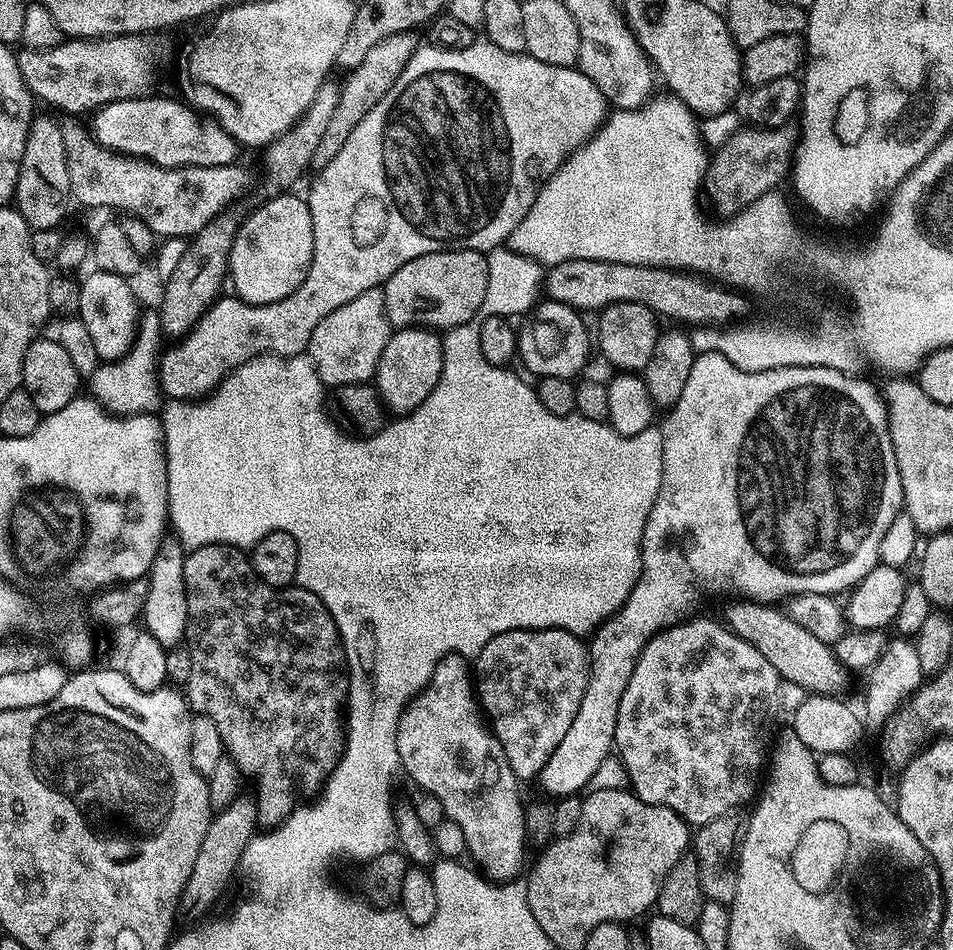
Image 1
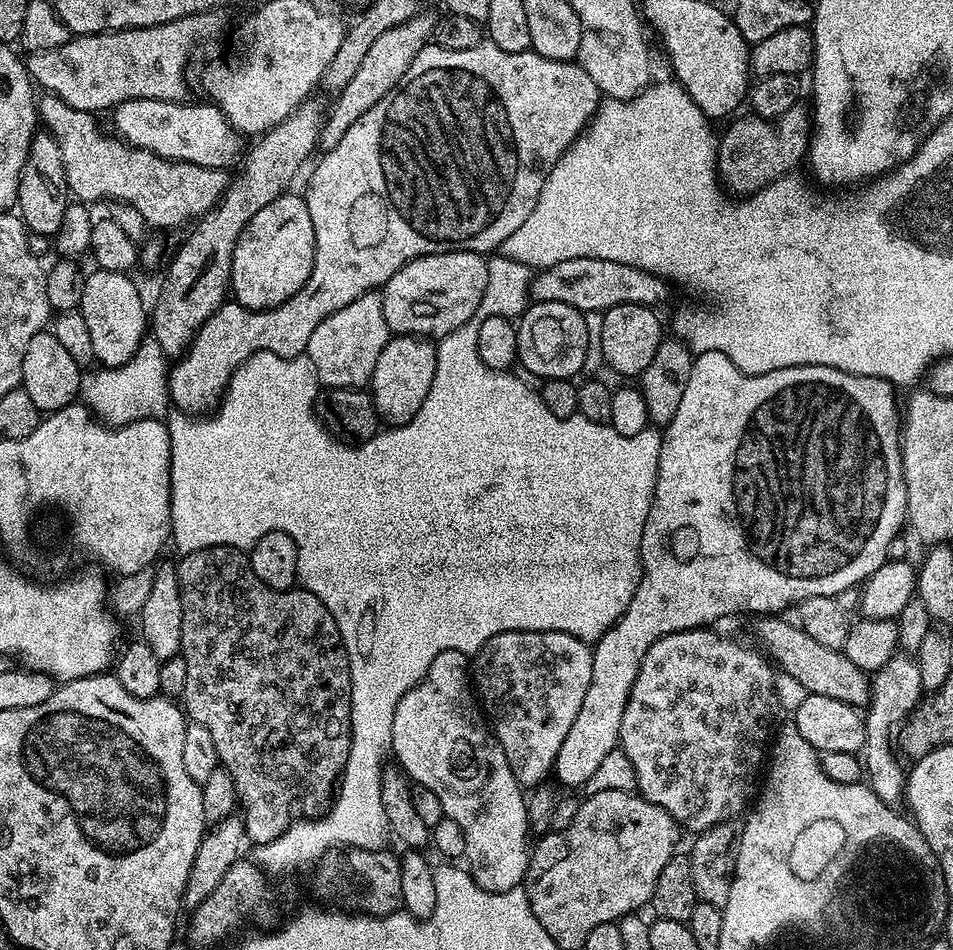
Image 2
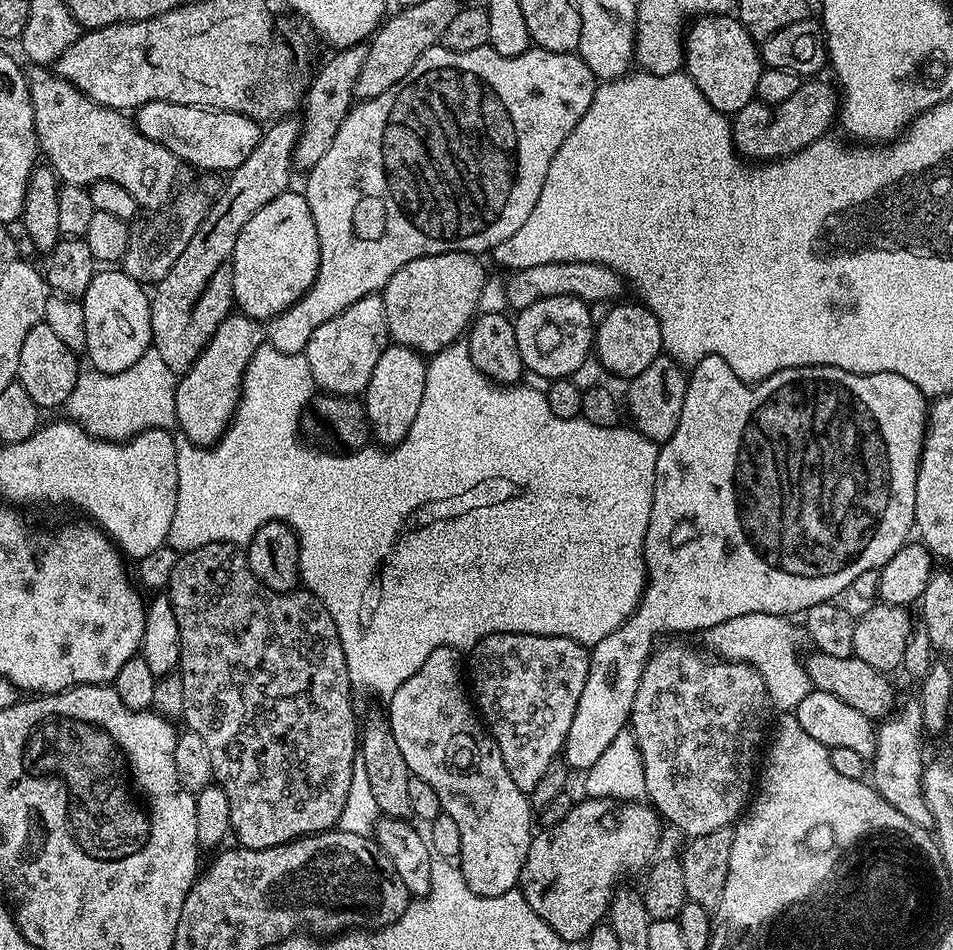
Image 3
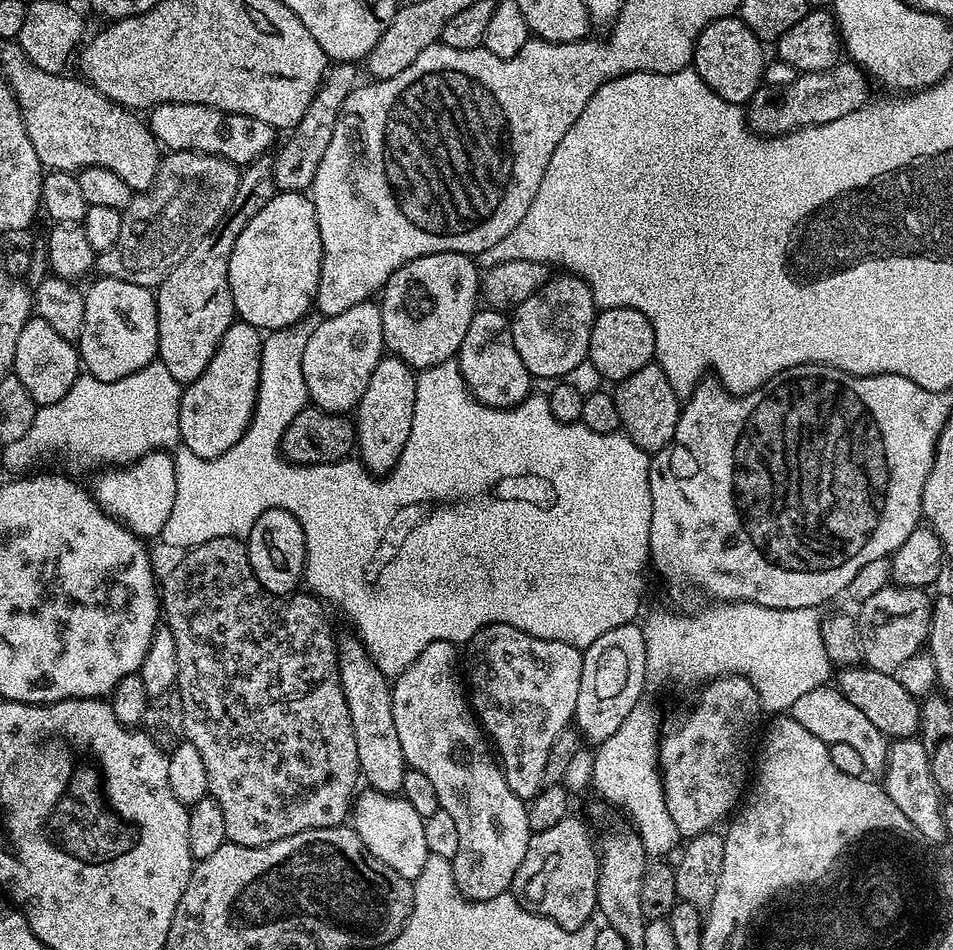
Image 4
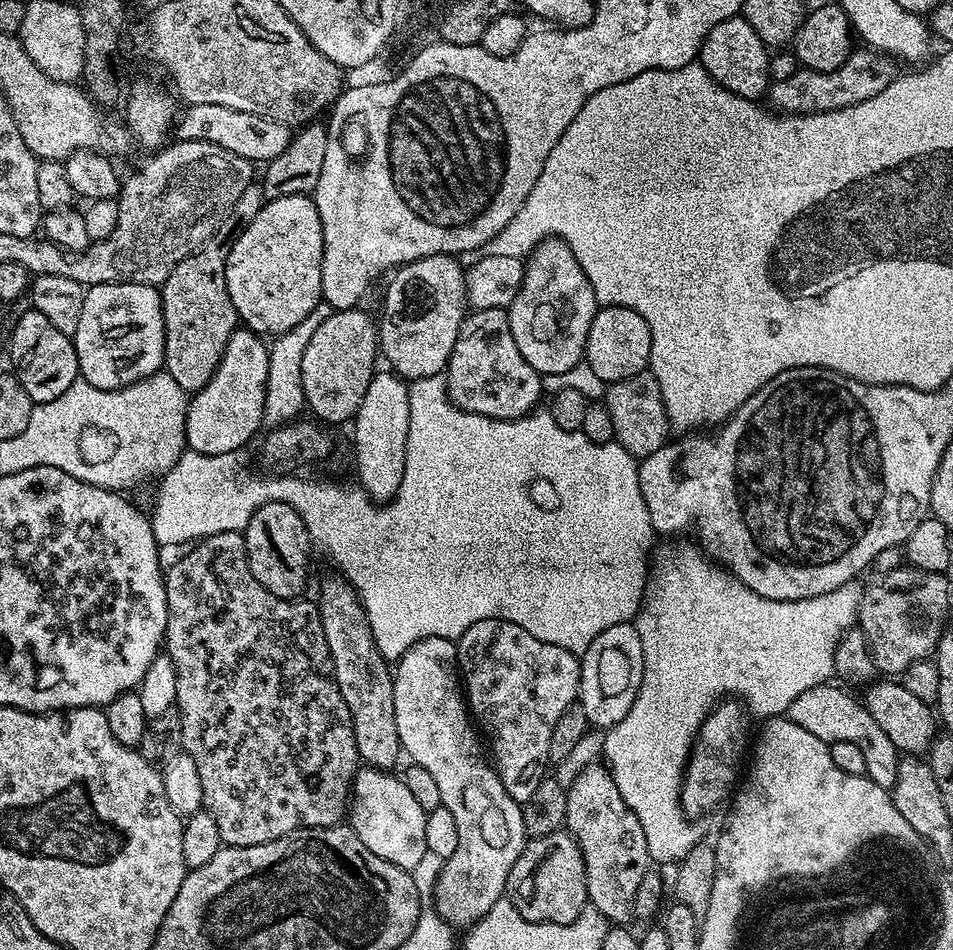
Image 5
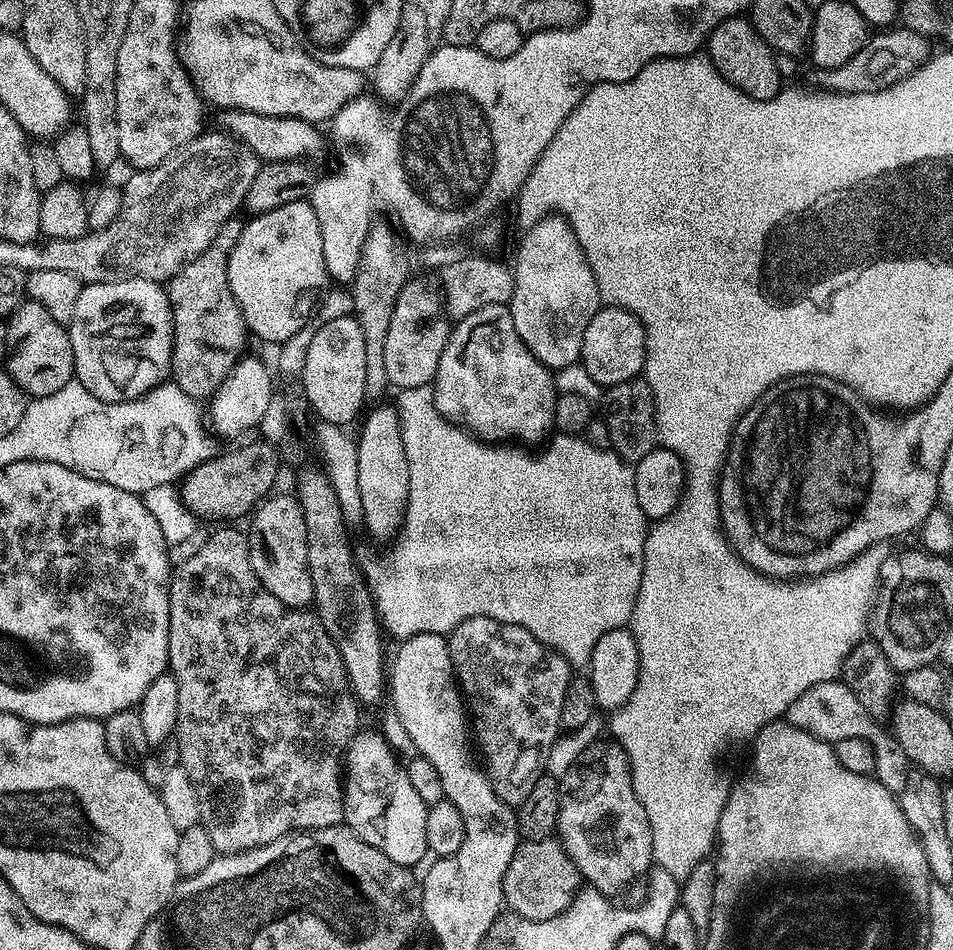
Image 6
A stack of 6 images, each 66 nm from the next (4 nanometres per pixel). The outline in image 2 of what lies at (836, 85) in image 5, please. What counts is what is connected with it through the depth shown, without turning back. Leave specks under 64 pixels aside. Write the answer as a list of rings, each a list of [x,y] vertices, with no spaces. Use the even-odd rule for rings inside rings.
[[[797,102],[773,120],[763,120],[760,116],[745,114],[741,120],[733,119],[728,129],[718,136],[716,150],[716,171],[723,187],[732,194],[751,194],[759,188],[789,175],[799,160],[806,156],[808,142],[812,134],[812,118],[807,107]]]

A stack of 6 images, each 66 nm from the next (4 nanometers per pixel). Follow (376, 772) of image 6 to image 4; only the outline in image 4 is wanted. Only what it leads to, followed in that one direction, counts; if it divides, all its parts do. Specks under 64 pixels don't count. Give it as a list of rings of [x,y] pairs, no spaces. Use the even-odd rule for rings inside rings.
[[[371,790],[361,791],[355,797],[350,824],[362,838],[366,850],[370,850],[374,858],[382,858],[382,862],[386,862],[390,870],[398,870],[402,878],[411,881],[422,874],[429,858],[424,817],[420,816],[418,810],[414,810],[414,806],[410,806],[410,802],[406,802],[403,796]]]

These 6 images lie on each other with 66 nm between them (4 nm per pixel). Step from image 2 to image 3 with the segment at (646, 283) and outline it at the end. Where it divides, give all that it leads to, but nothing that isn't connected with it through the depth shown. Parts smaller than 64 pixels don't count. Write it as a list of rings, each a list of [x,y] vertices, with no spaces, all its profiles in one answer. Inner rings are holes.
[[[546,262],[542,266],[513,271],[509,276],[512,277],[506,280],[507,307],[512,310],[534,306],[534,302],[542,302],[542,298],[555,296],[573,296],[589,306],[597,306],[603,300],[615,301],[619,297],[616,295],[626,288],[623,276],[619,276],[612,268],[594,262]]]

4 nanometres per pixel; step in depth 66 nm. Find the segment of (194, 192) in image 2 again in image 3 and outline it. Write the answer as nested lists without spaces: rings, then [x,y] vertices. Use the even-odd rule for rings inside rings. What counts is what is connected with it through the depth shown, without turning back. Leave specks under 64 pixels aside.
[[[32,66],[26,72],[30,102],[34,110],[34,126],[36,127],[36,142],[39,151],[46,159],[47,167],[56,173],[64,184],[91,186],[100,181],[117,183],[122,190],[131,194],[144,210],[160,210],[171,201],[176,179],[180,176],[182,162],[166,146],[158,142],[150,142],[136,129],[135,123],[128,120],[123,111],[107,108],[94,102],[86,94],[82,94],[70,82],[56,75],[55,71],[44,66]]]

